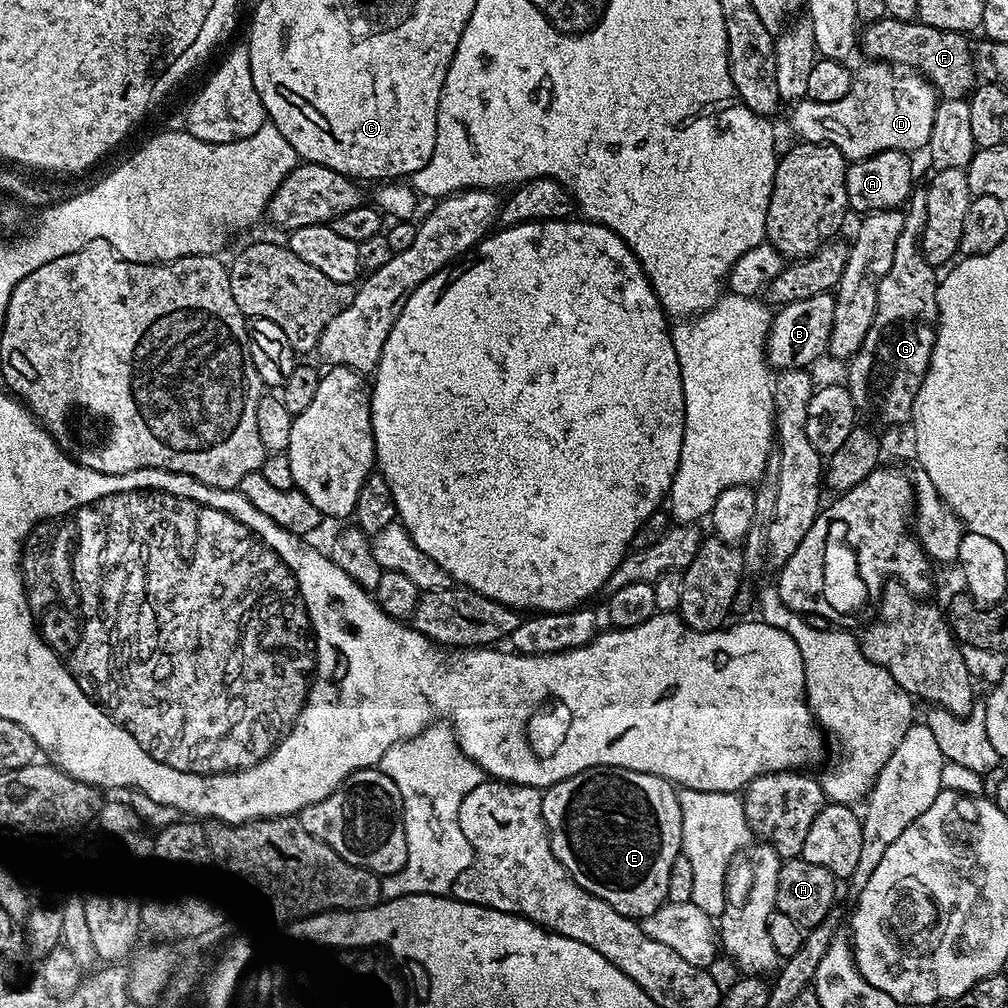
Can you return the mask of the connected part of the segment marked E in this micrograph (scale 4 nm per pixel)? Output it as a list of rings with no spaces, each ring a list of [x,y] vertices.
[[[587,768],[585,772],[574,774],[554,786],[543,789],[542,814],[548,827],[548,837],[550,846],[554,850],[554,858],[558,858],[558,862],[562,862],[562,866],[566,866],[566,870],[572,875],[574,882],[578,882],[578,886],[582,886],[582,890],[586,890],[591,896],[602,898],[610,906],[614,906],[614,910],[618,910],[618,914],[633,918],[643,918],[654,914],[654,910],[662,907],[668,899],[670,868],[674,866],[674,858],[682,855],[682,810],[678,806],[676,793],[677,789],[672,783],[663,780],[661,776],[625,768]]]

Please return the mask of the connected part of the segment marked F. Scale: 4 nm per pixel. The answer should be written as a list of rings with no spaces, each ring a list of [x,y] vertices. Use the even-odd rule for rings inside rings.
[[[875,20],[862,32],[862,52],[869,61],[880,61],[921,75],[946,100],[963,100],[977,87],[978,75],[972,57],[973,45],[963,32],[943,32],[916,20]]]

